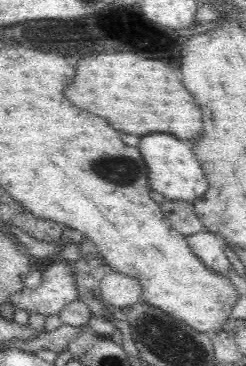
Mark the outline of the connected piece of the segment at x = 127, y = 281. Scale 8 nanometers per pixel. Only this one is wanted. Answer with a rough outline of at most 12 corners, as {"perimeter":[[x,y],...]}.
{"perimeter":[[108,270],[103,300],[121,309],[143,302],[141,282]]}

